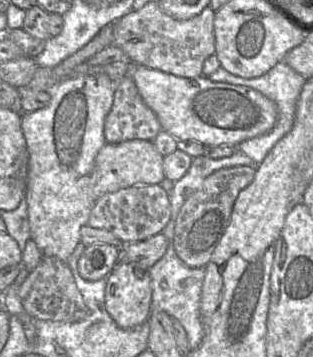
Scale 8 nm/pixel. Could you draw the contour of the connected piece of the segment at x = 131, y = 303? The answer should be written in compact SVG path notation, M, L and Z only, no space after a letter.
M119 260L106 277L105 307L122 329L143 324L151 313L152 287L148 270Z

